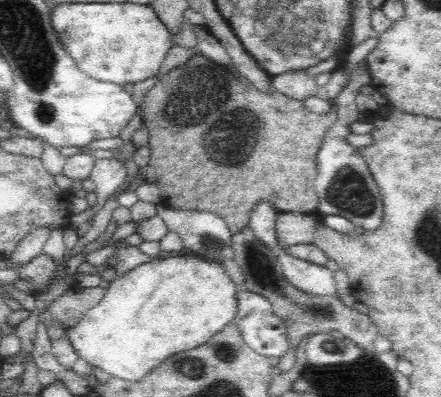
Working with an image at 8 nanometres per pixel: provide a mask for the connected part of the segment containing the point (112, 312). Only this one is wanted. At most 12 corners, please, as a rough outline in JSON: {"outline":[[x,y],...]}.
{"outline":[[219,261],[117,275],[68,327],[77,356],[139,380],[237,314]]}

